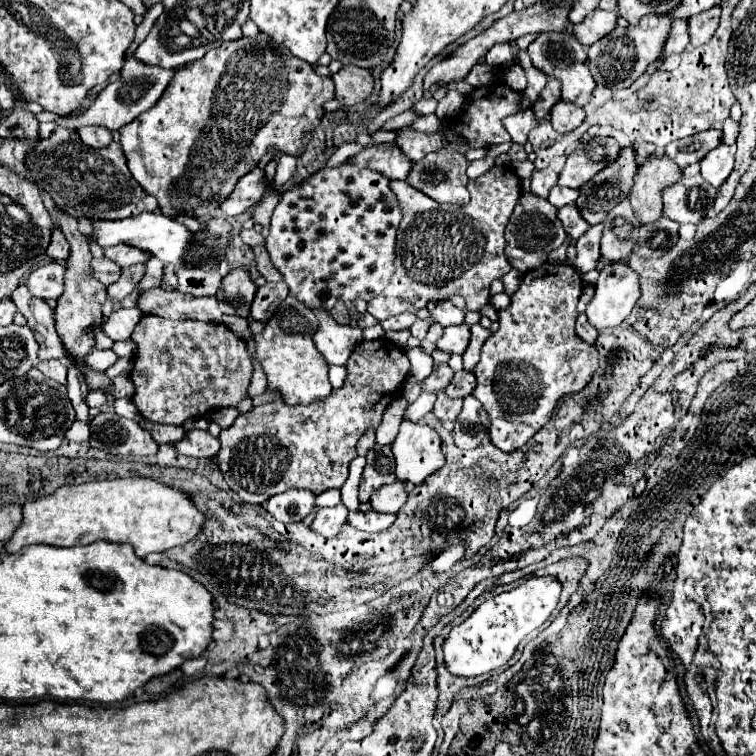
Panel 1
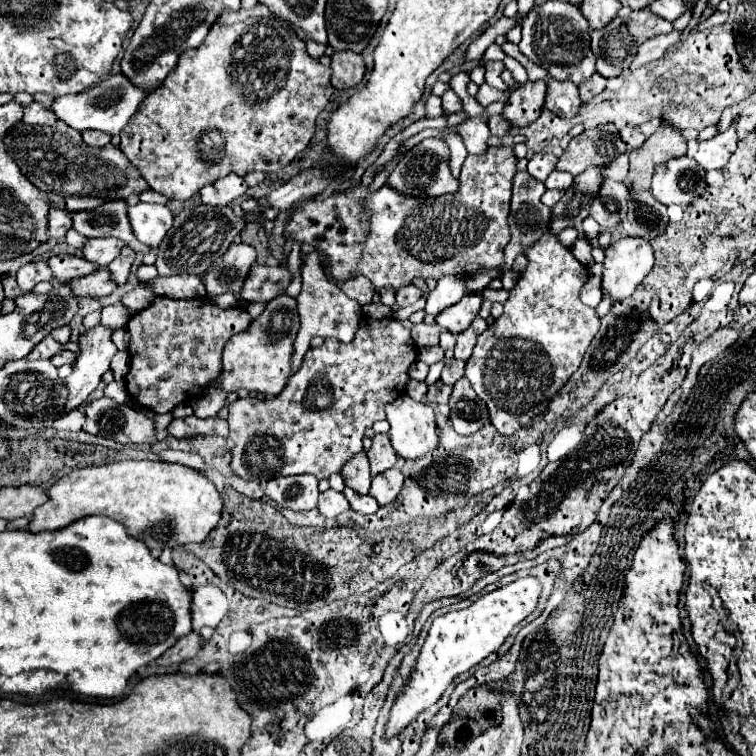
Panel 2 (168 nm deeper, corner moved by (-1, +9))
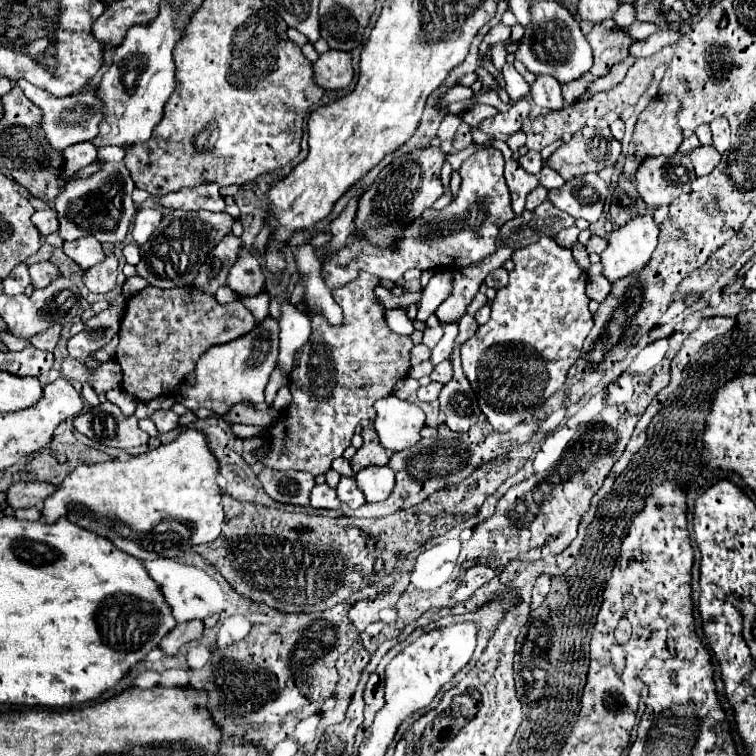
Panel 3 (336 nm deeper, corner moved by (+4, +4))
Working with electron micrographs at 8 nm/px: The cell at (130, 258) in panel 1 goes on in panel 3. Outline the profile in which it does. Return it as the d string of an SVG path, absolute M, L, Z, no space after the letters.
M91 236L73 240L73 242L63 242L63 252L71 260L75 260L83 270L91 268L93 264L101 262L101 258L105 258L99 240L97 238L91 238Z

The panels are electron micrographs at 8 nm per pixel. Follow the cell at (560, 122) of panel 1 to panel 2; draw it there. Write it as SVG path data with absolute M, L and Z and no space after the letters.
M548 81L546 93L546 109L558 117L574 117L580 111L580 95L578 87L572 81Z

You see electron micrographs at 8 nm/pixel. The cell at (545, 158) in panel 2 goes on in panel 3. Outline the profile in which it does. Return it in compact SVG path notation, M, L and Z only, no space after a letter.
M527 150L523 156L519 156L519 164L529 174L539 174L539 170L543 168L543 160L541 160L541 154L537 150Z

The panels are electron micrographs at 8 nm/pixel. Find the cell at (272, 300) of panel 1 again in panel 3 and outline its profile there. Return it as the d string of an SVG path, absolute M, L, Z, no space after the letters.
M243 254L237 258L227 276L227 286L239 296L257 296L265 288L265 274L257 256Z

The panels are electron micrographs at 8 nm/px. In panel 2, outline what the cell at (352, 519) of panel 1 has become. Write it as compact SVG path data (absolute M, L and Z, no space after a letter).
M346 487L342 493L344 493L344 497L348 499L350 507L352 507L354 511L362 513L362 515L372 515L372 513L376 513L378 507L380 507L380 505L374 501L374 497L370 497L370 495L358 495L358 493L352 491L350 487Z

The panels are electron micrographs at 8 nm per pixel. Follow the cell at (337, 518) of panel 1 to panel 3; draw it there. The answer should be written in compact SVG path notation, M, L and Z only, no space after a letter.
M315 484L311 490L311 506L313 508L339 508L341 500L337 498L337 490L323 484Z

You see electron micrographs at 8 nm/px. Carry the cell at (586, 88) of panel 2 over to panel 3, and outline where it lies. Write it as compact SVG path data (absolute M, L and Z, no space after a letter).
M587 72L587 74L583 74L581 78L577 78L577 80L569 82L569 84L563 84L563 98L565 98L565 104L573 104L573 102L587 90L587 86L591 84L591 80L593 80L593 74Z

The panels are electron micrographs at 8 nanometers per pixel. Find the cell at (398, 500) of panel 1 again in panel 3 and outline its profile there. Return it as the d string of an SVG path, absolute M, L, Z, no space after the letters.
M367 466L357 472L357 482L367 502L381 502L391 494L395 476L389 466Z

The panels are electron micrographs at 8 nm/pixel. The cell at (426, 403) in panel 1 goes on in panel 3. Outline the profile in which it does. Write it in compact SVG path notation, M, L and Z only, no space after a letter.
M449 322L449 324L443 324L443 338L439 340L439 344L431 350L431 360L433 364L439 364L443 360L447 360L451 356L451 350L453 350L453 344L455 344L455 336L459 332L457 328L457 322Z

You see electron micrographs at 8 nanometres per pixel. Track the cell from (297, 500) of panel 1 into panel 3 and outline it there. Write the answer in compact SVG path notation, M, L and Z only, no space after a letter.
M265 466L259 472L259 480L273 500L283 504L309 506L309 492L315 486L313 474L297 470L271 470Z

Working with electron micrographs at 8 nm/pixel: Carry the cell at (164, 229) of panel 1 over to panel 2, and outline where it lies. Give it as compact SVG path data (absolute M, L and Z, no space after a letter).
M136 203L128 207L128 219L134 237L148 247L158 247L174 223L172 211L156 203Z

